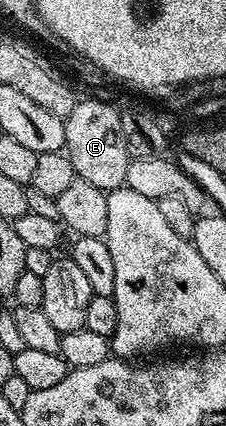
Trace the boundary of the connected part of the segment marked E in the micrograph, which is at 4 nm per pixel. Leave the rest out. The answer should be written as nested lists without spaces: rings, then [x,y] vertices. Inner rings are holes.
[[[80,98],[73,113],[63,120],[65,125],[65,150],[73,161],[76,176],[102,191],[116,191],[127,182],[131,155],[125,149],[125,136],[121,134],[121,116],[114,102],[103,99]]]

